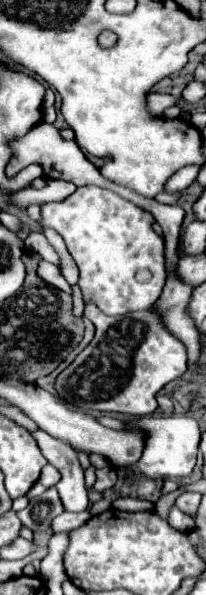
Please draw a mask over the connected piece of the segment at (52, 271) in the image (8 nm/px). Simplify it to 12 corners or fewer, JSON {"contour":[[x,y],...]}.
{"contour":[[42,260],[38,274],[48,284],[72,294],[58,266]]}

